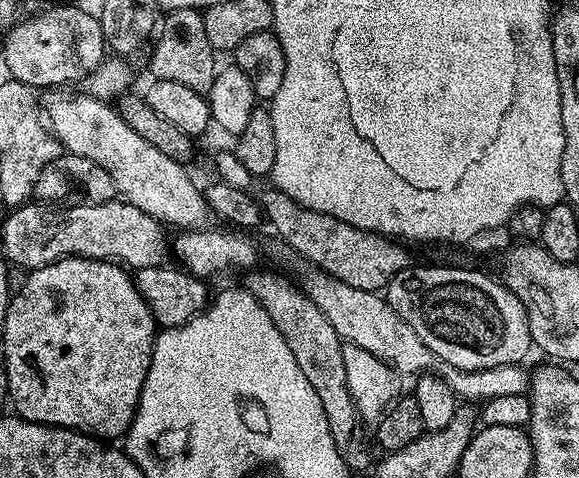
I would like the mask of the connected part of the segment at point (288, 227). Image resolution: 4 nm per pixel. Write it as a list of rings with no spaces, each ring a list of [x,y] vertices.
[[[266,185],[253,198],[259,204],[262,214],[271,222],[278,238],[289,245],[300,259],[307,259],[313,266],[321,268],[325,273],[337,277],[337,281],[345,281],[345,285],[353,285],[353,289],[382,292],[397,273],[412,266],[413,259],[402,242],[375,231],[357,229],[345,221],[337,221],[337,217],[329,217],[329,213],[317,213],[317,209],[302,207],[293,197]]]

